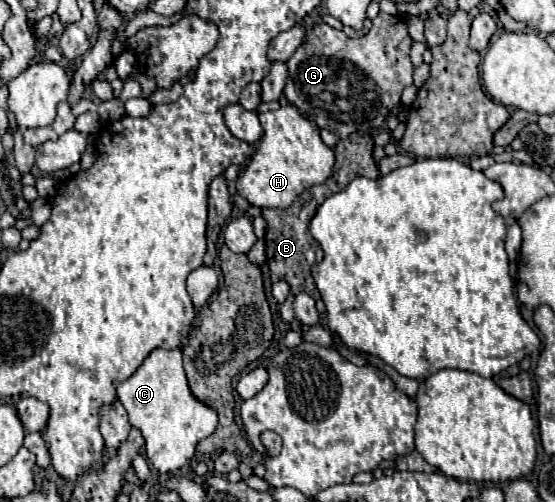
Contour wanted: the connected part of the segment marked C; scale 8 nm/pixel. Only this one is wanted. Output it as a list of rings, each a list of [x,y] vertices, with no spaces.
[[[156,348],[128,380],[114,382],[114,386],[118,400],[128,412],[130,426],[138,428],[146,440],[146,458],[160,474],[172,474],[190,464],[196,444],[218,426],[216,410],[204,406],[198,398],[192,398],[192,390],[188,390],[180,348]]]

